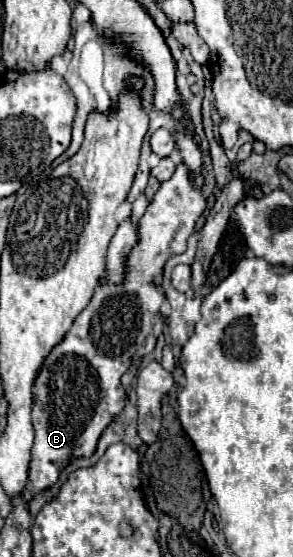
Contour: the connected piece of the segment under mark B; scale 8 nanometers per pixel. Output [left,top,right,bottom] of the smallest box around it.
[23,164,207,502]

